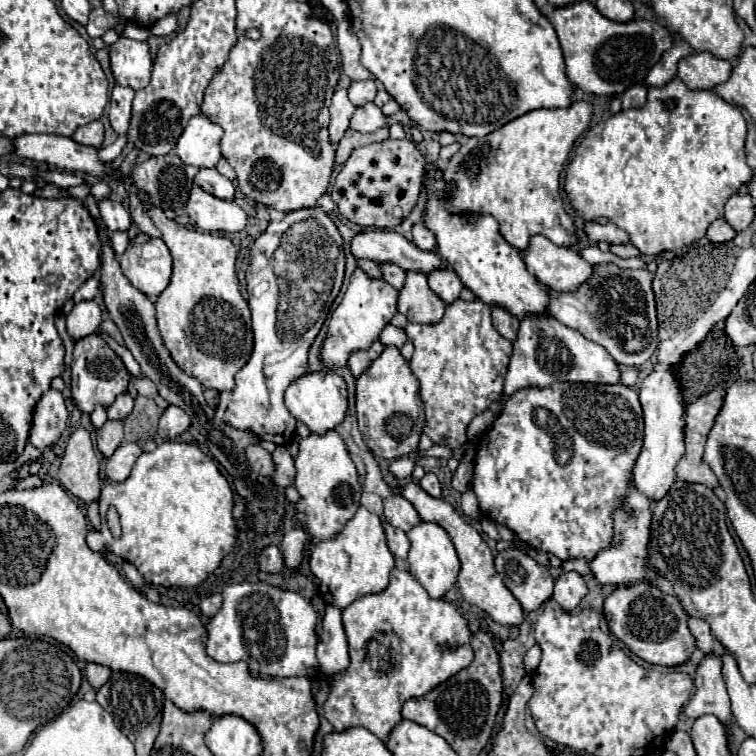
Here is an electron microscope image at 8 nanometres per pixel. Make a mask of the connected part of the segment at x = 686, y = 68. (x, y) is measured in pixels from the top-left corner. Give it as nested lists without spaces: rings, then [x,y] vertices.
[[[691,52],[679,60],[677,76],[691,90],[711,90],[729,78],[731,66],[729,60],[715,58],[711,52]]]

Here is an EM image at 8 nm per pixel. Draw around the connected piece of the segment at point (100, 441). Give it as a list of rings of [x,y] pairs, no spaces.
[[[107,420],[105,426],[97,432],[97,450],[105,458],[109,458],[121,442],[123,442],[123,422]]]

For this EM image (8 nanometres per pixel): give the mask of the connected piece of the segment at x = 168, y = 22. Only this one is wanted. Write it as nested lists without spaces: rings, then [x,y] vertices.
[[[169,14],[169,16],[161,18],[157,24],[153,24],[149,32],[151,32],[151,36],[169,36],[171,32],[175,32],[175,28],[177,28],[177,18],[173,14]]]

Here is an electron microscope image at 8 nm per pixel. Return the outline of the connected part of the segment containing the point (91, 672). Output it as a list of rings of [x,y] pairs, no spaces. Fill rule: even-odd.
[[[87,664],[85,668],[85,676],[87,676],[87,682],[99,690],[111,676],[111,670],[107,666],[101,666],[101,664]]]

